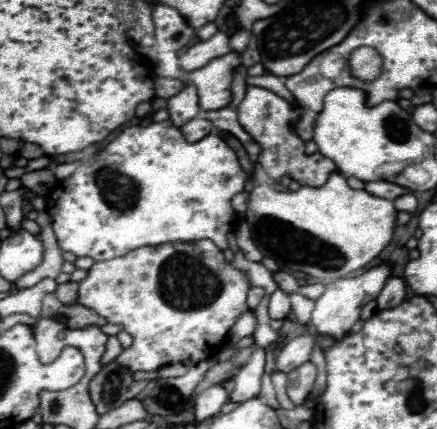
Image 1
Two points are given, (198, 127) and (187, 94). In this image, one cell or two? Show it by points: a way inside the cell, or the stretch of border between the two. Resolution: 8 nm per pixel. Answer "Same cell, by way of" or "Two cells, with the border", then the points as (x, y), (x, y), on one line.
Two cells, with the border (180, 129), (186, 122), (188, 122), (188, 120), (192, 120), (192, 118), (201, 115)

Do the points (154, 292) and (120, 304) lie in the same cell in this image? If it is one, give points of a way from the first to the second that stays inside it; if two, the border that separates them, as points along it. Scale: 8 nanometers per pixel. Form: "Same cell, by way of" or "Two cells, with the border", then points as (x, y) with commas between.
Same cell, by way of (141, 311)

